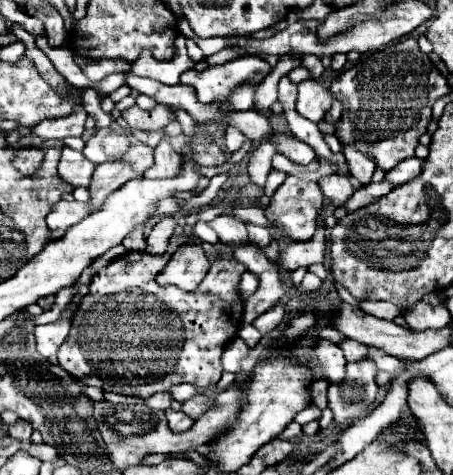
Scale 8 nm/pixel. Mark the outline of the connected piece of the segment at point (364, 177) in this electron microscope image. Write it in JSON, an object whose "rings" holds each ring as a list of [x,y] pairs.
{"rings":[[[342,145],[342,151],[344,151],[346,159],[348,159],[352,177],[356,177],[362,185],[368,185],[372,181],[372,173],[376,171],[374,161],[370,157],[362,155],[360,151],[356,151],[352,145]]]}

